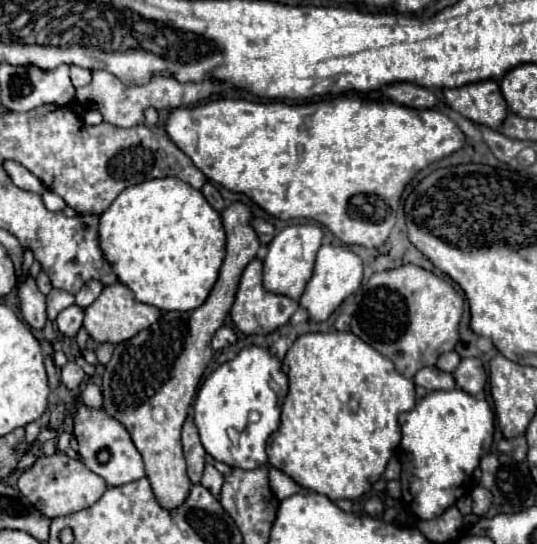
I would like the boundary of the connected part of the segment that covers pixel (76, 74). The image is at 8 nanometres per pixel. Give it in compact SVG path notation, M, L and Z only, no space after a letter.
M71 66L71 82L77 88L87 86L91 82L91 72L85 68L79 68L79 66Z

